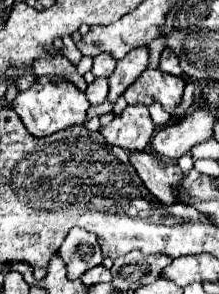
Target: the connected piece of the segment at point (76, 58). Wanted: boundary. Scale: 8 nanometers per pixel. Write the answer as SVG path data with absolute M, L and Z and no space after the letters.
M65 36L62 38L63 46L59 49L56 47L53 48L47 48L47 50L50 53L57 52L58 54L67 57L70 62L72 62L74 65L77 65L81 58L83 57L83 54L81 51L76 47L75 43L73 42L71 36Z

